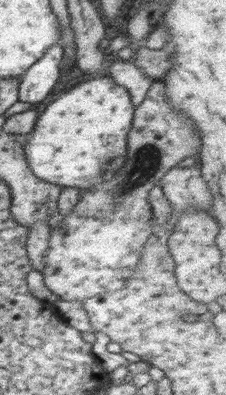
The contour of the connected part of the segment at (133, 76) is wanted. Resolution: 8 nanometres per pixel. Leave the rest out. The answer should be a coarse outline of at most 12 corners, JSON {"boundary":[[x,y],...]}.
{"boundary":[[115,57],[111,78],[127,88],[135,108],[155,81],[133,60]]}

